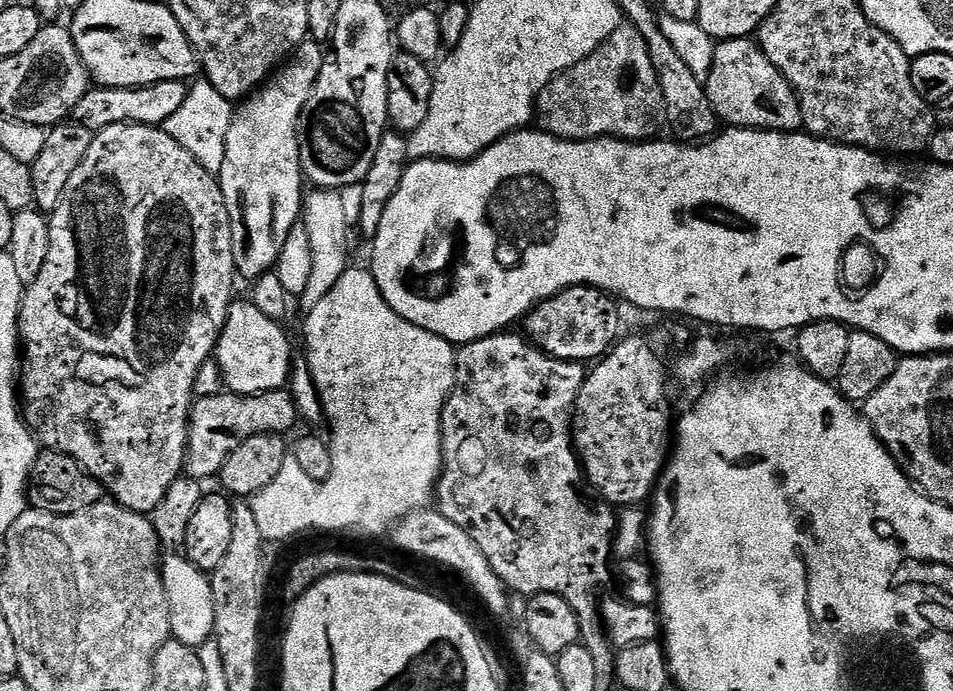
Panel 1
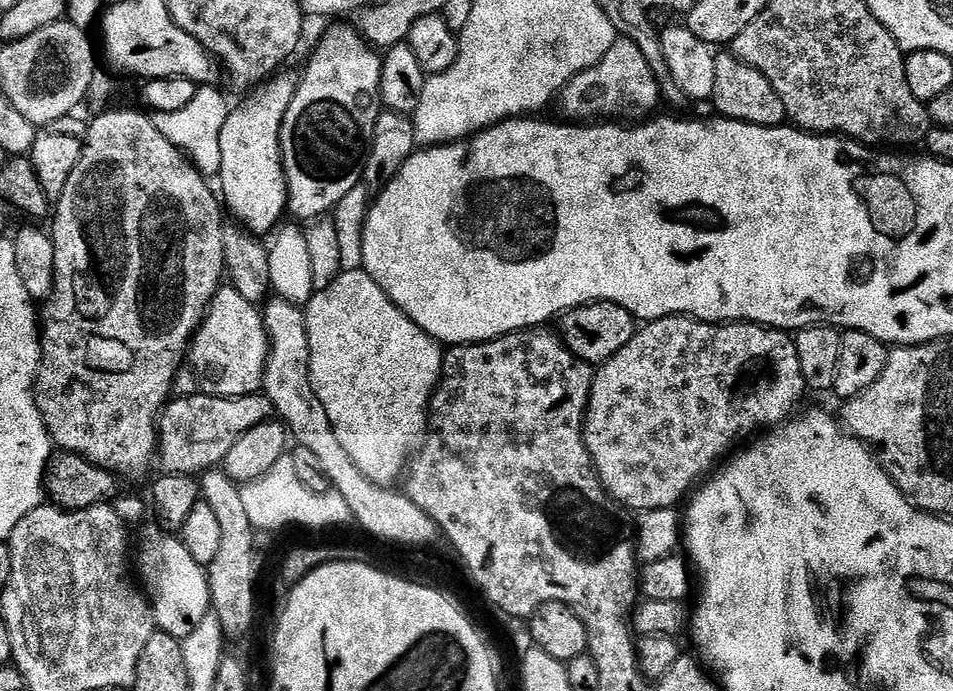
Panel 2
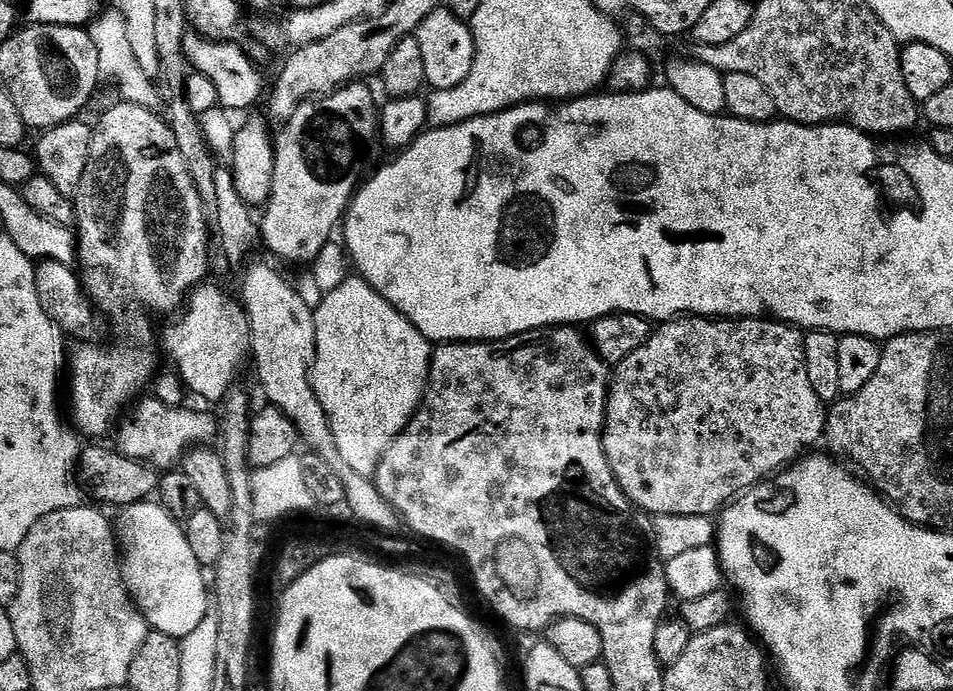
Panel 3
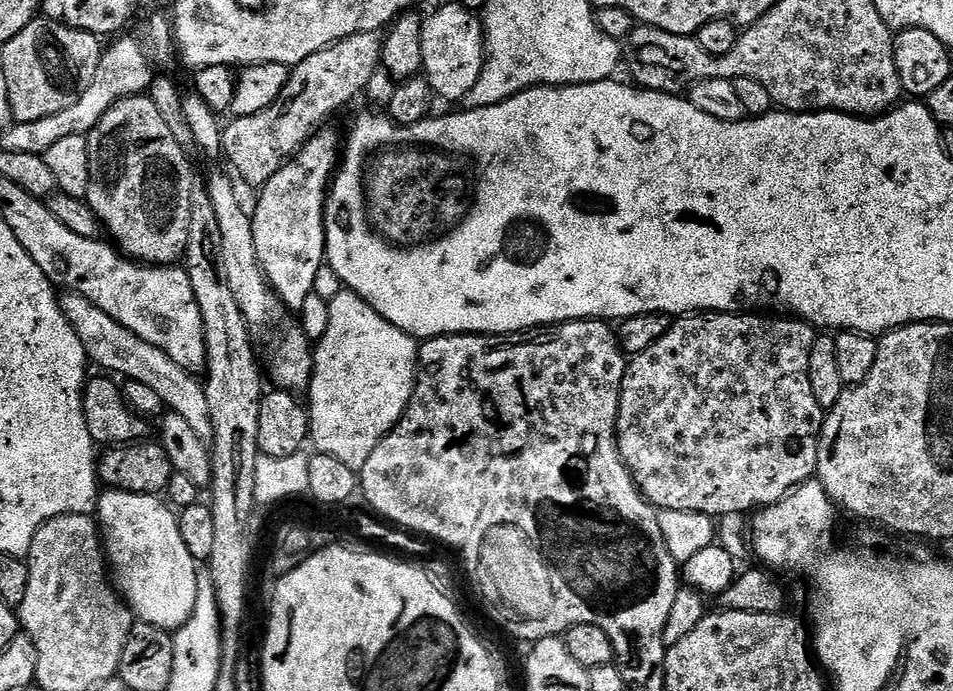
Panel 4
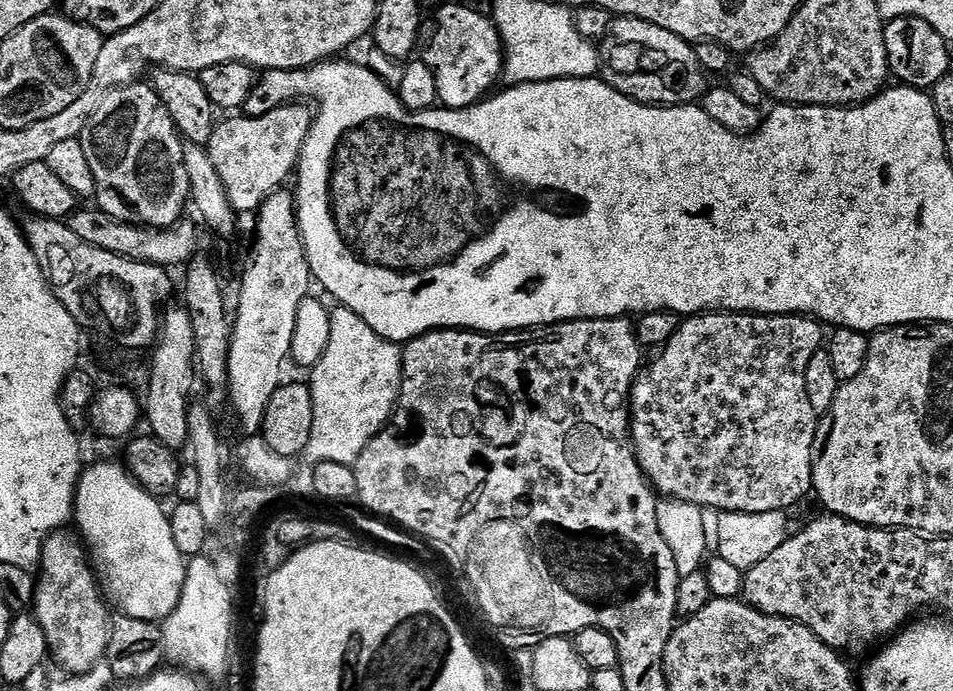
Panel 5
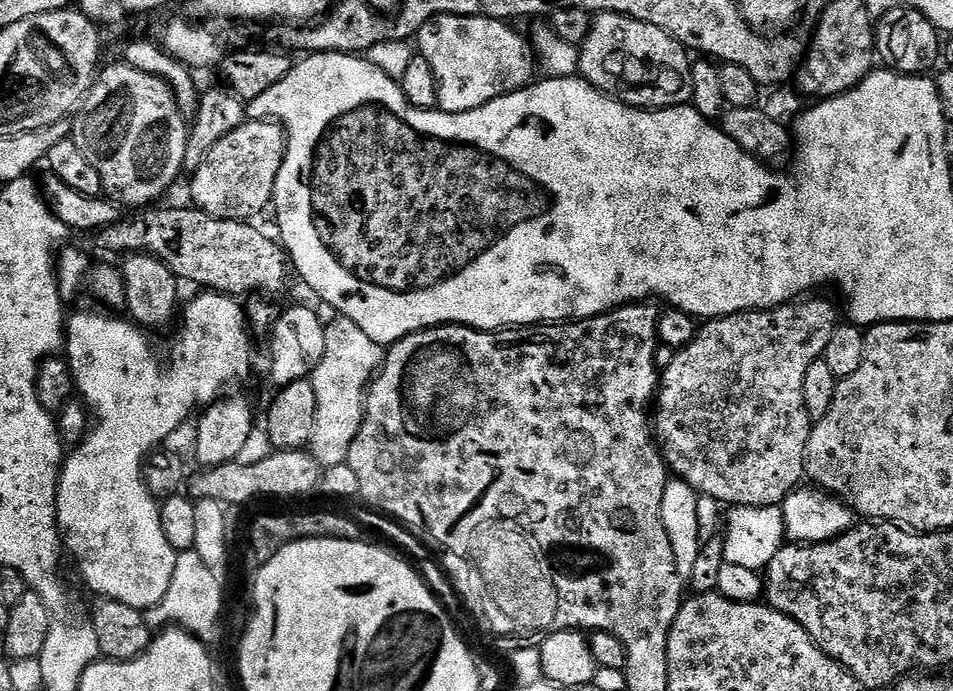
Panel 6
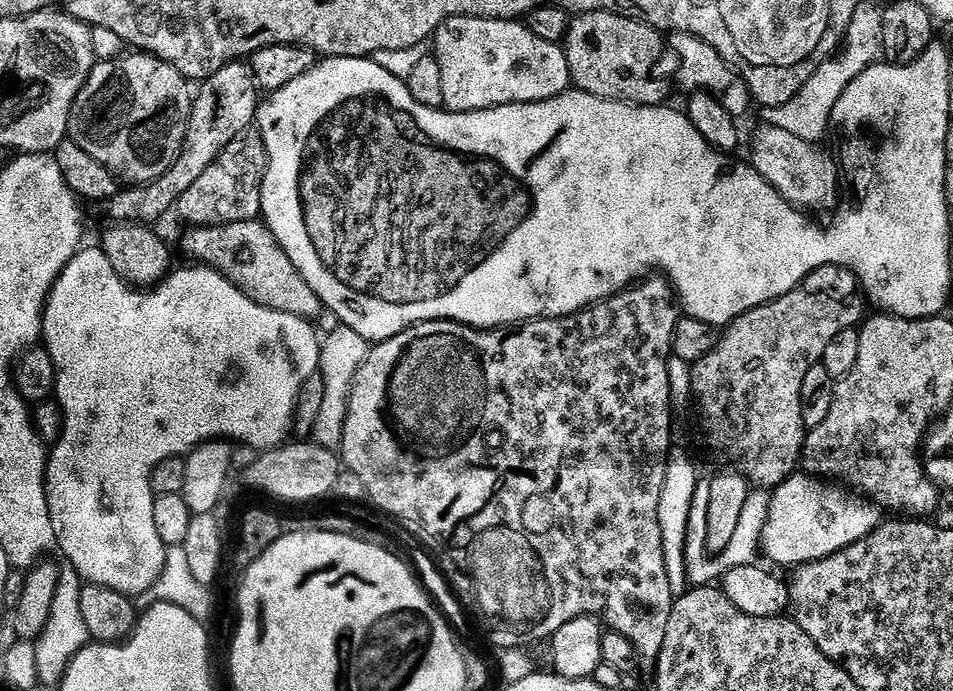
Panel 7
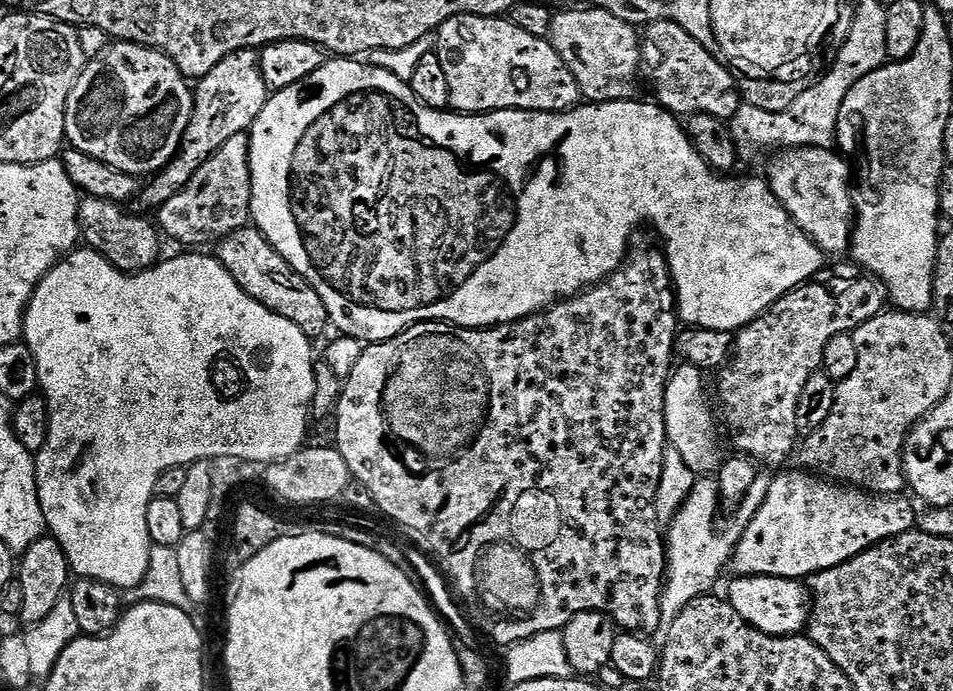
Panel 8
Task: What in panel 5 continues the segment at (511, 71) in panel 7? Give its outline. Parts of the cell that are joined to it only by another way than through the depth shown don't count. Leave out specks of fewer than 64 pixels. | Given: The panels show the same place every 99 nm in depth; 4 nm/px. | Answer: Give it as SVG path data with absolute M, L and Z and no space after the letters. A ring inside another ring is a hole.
M444 4L432 17L425 19L420 26L418 56L434 70L434 79L438 82L439 103L446 108L470 108L480 103L493 91L492 83L501 79L504 71L504 44L492 22L491 15L479 12L476 8L467 8L464 4Z

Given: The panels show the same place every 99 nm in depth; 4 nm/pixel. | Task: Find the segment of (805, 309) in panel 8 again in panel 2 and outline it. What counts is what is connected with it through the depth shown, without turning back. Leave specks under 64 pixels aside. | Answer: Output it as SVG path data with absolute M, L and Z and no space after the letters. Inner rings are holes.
M664 316L661 320L645 323L634 334L634 338L630 338L630 342L626 342L626 346L622 346L622 350L614 354L614 358L595 369L588 399L588 412L584 415L584 445L602 486L621 508L636 514L646 510L676 508L691 497L701 481L712 475L717 465L741 443L739 440L743 436L752 438L785 423L801 407L799 404L804 400L804 392L806 393L806 385L802 378L802 365L798 362L798 346L785 329L765 328L763 324L747 322L709 322L694 320L690 316Z

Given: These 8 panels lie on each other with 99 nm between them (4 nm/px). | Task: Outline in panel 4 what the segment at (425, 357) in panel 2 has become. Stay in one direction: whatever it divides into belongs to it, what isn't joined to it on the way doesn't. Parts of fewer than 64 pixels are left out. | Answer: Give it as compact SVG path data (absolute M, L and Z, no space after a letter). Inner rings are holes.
M347 290L328 301L328 321L324 336L315 341L312 353L312 381L308 383L306 404L310 409L310 432L320 436L319 451L346 466L359 470L374 454L374 446L400 421L416 385L416 337L398 330L361 296Z

